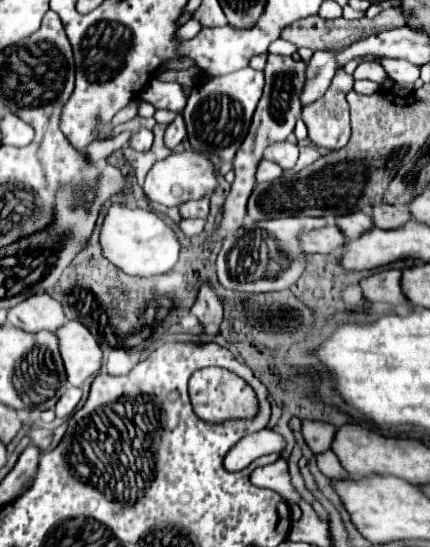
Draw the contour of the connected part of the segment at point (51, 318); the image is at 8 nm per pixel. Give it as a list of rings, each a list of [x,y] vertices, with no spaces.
[[[35,294],[33,298],[27,298],[25,302],[13,306],[7,314],[7,322],[31,334],[39,330],[57,332],[67,322],[67,316],[61,302],[49,294]]]

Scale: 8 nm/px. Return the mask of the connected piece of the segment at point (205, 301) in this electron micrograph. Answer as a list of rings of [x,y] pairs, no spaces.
[[[205,280],[201,284],[201,290],[199,290],[197,300],[195,300],[193,308],[191,308],[191,314],[195,314],[203,326],[221,324],[221,320],[223,320],[223,302],[215,294],[209,280]]]

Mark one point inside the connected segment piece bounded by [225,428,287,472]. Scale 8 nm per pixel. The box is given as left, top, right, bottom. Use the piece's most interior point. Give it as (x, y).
(267, 441)

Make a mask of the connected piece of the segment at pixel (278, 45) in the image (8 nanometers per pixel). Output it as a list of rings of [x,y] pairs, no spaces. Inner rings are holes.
[[[281,38],[275,40],[273,46],[269,46],[269,52],[273,52],[273,54],[283,54],[283,56],[291,56],[295,50],[297,50],[295,46],[291,46],[289,42],[285,42],[285,40],[281,40]]]

